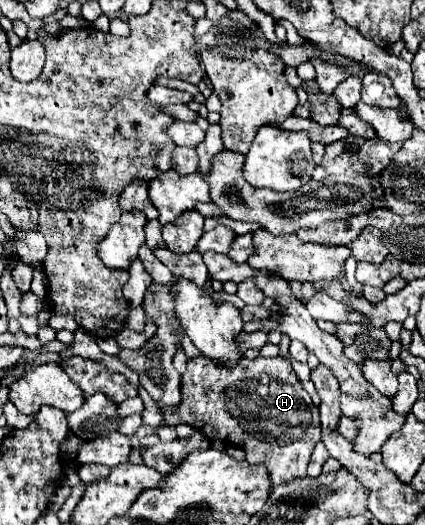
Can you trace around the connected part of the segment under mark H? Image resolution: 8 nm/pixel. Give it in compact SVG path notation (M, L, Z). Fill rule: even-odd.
M204 355L188 359L186 373L182 375L182 407L176 407L174 411L162 411L162 415L164 425L168 427L186 423L210 441L224 441L228 445L244 449L246 459L252 465L264 465L268 469L272 485L282 485L298 477L306 477L306 465L322 433L318 407L304 391L300 379L292 371L292 365L282 357L242 357L234 367L222 367L218 365L218 361L206 359Z

